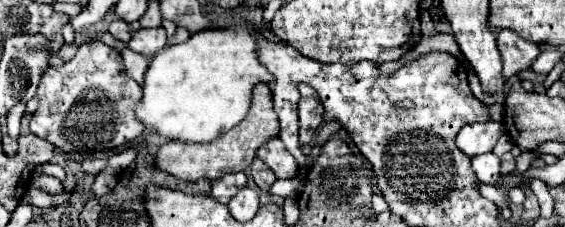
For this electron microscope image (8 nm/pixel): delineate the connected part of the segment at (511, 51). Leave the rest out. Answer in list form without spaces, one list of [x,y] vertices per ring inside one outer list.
[[[501,29],[497,35],[497,49],[503,59],[503,77],[509,79],[519,75],[521,71],[531,69],[533,61],[539,57],[541,47],[539,43],[525,41],[513,29]]]

